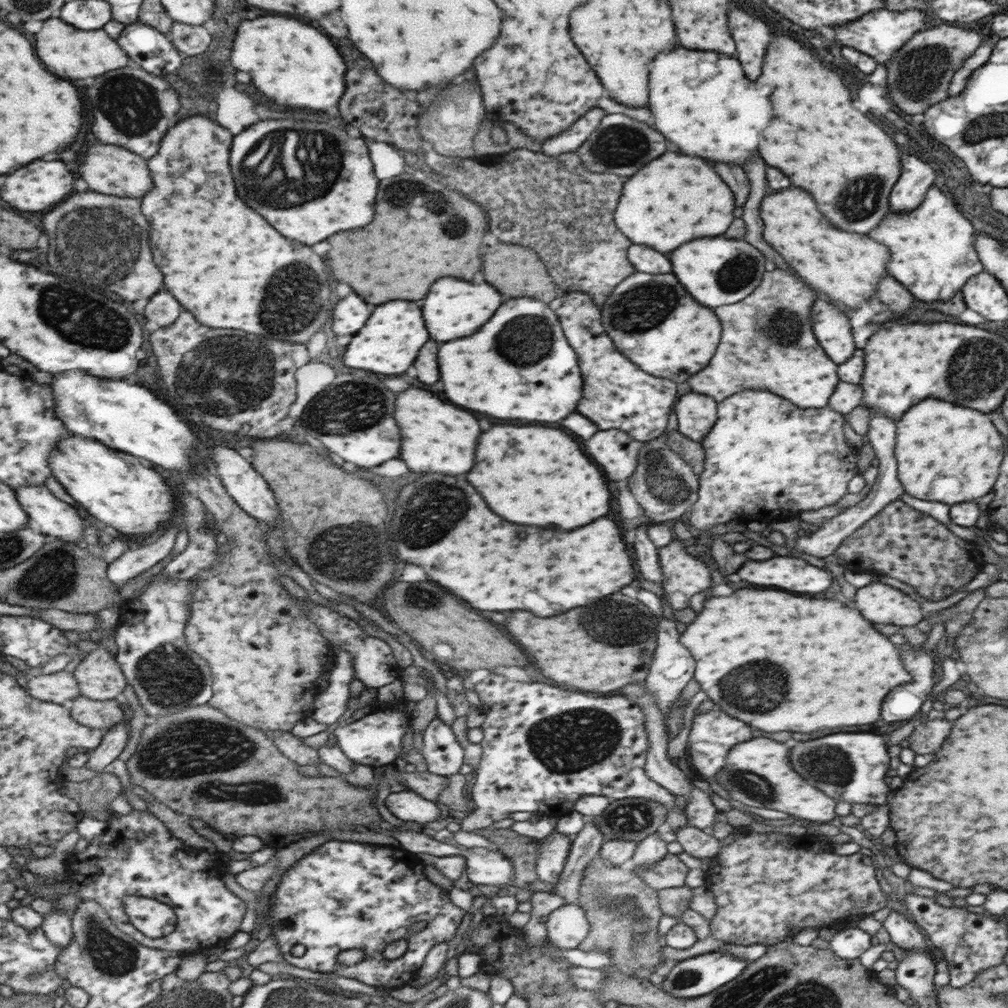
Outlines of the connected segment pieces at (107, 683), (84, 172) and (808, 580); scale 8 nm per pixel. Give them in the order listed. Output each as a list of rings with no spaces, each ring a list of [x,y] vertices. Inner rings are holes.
[[[99,648],[89,654],[73,674],[79,680],[81,694],[99,702],[123,700],[121,692],[129,684],[125,670],[117,662],[117,656],[113,656],[105,648]]]
[[[107,144],[93,146],[87,154],[87,160],[81,166],[81,176],[89,182],[91,190],[101,192],[101,186],[103,186],[103,194],[113,194],[117,198],[121,196],[143,198],[145,192],[153,188],[153,176],[147,166],[147,160],[119,146],[107,146]],[[111,190],[123,190],[123,192],[111,192]]]
[[[775,556],[765,562],[747,562],[737,576],[755,586],[771,586],[799,594],[823,592],[831,584],[831,574],[807,564],[801,558]]]

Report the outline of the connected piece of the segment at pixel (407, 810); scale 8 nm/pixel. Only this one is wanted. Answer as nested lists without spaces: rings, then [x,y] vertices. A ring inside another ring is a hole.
[[[409,790],[389,794],[381,806],[383,806],[383,810],[387,810],[391,816],[399,818],[401,822],[409,820],[409,822],[425,826],[427,822],[437,818],[435,804],[429,800],[423,800],[421,796],[417,796]]]

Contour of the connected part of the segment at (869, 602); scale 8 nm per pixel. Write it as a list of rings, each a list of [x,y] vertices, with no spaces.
[[[879,582],[857,588],[855,606],[865,614],[865,620],[877,624],[913,626],[923,618],[919,602],[911,600],[905,592]]]

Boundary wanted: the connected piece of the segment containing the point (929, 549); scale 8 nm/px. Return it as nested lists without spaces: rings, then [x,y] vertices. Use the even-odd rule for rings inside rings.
[[[901,500],[887,504],[871,520],[867,520],[855,534],[851,534],[837,548],[837,558],[843,560],[843,566],[853,568],[853,572],[881,574],[895,578],[909,588],[913,588],[923,600],[939,602],[953,594],[959,594],[977,574],[985,570],[985,550],[981,544],[965,542],[957,534],[925,516]]]

